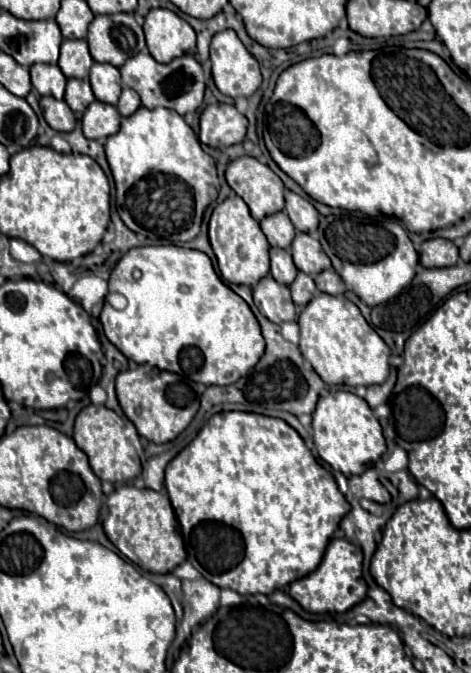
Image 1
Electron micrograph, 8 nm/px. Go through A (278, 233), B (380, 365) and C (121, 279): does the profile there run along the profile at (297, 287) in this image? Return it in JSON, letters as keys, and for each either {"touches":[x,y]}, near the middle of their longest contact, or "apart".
{"A":"apart","B":{"touches":[309,300]},"C":"apart"}

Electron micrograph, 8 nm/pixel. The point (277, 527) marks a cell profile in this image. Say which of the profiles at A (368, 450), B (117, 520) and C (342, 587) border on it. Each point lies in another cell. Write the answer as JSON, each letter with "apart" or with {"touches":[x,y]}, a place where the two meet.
{"A":{"touches":[321,461]},"B":{"touches":[178,524]},"C":{"touches":[315,568]}}

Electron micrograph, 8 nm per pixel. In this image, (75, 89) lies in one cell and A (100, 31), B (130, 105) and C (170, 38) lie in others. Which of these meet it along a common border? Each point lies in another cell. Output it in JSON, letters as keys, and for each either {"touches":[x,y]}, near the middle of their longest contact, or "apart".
{"A":"apart","B":"apart","C":"apart"}

